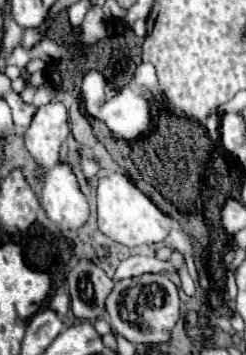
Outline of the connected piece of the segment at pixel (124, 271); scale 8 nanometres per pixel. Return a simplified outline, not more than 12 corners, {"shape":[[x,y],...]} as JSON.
{"shape":[[173,252],[169,262],[131,256],[117,266],[113,280],[177,270],[183,256]]}

